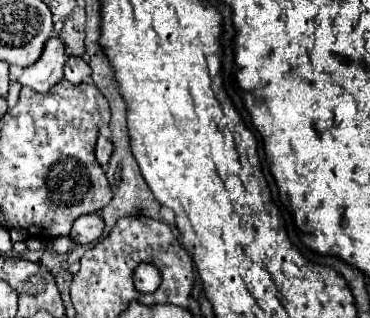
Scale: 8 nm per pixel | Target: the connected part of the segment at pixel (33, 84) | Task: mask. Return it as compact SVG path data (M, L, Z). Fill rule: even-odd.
M52 37L48 41L48 45L44 47L44 57L40 57L40 61L36 61L36 65L30 65L28 69L24 69L24 73L20 75L20 83L24 87L30 87L32 91L38 93L48 93L62 77L62 67L66 63L68 55L66 55L66 47L62 37Z

